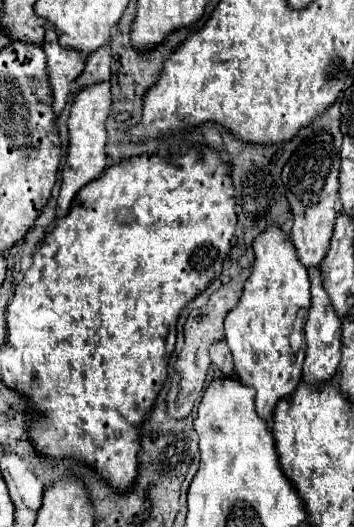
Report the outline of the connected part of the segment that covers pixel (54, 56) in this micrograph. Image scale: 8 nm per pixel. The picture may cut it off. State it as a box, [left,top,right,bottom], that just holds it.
[42,28,84,114]

